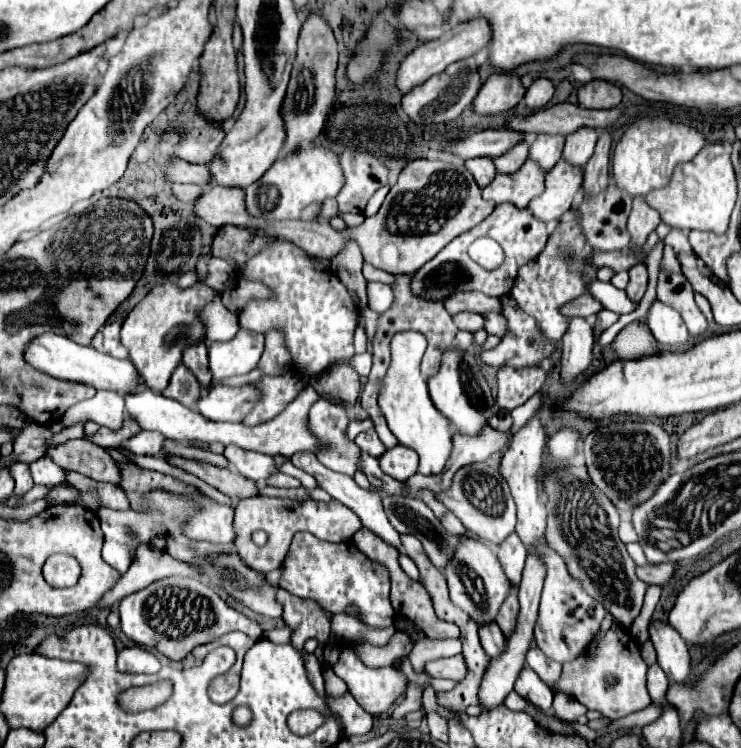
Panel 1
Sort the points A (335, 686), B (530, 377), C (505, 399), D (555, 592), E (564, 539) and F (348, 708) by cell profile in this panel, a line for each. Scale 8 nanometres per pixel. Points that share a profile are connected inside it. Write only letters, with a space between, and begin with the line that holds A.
A
B C
D
E
F

